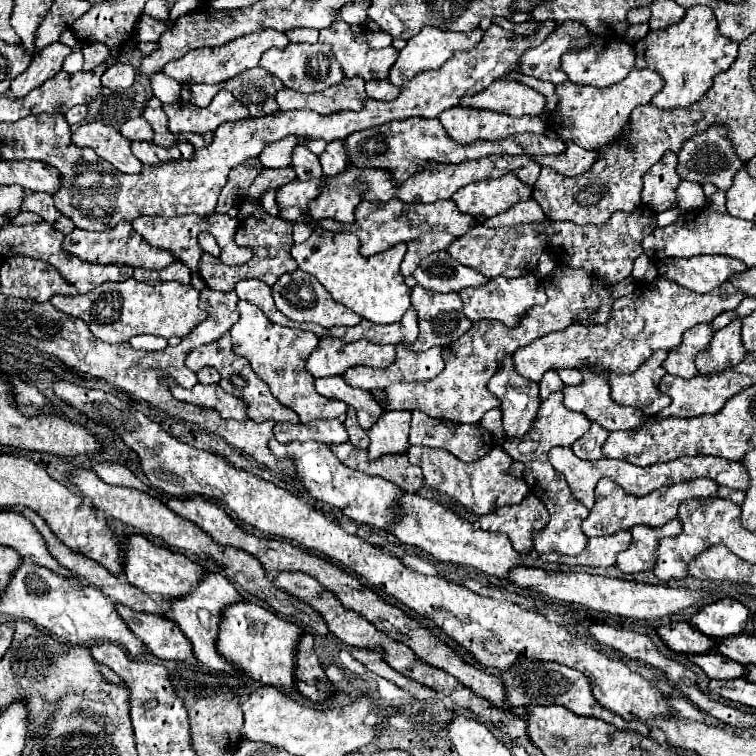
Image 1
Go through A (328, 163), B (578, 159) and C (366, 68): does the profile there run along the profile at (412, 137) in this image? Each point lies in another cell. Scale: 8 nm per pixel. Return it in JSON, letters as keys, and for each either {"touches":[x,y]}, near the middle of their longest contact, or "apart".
{"A":{"touches":[346,151]},"B":{"touches":[551,154]},"C":"apart"}

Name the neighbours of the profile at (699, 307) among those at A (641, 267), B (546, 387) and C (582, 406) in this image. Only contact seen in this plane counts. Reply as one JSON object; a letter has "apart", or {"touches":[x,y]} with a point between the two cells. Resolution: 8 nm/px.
{"A":{"touches":[648,280]},"B":{"touches":[545,372]},"C":{"touches":[599,371]}}

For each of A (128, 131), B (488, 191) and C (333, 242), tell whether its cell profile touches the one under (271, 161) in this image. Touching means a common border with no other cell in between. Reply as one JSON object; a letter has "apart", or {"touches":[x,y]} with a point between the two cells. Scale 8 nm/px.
{"A":"apart","B":"apart","C":"apart"}

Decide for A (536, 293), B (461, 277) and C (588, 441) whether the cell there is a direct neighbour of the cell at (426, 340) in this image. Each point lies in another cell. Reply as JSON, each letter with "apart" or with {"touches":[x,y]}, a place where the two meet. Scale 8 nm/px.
{"A":{"touches":[463,310]},"B":{"touches":[436,292]},"C":"apart"}

